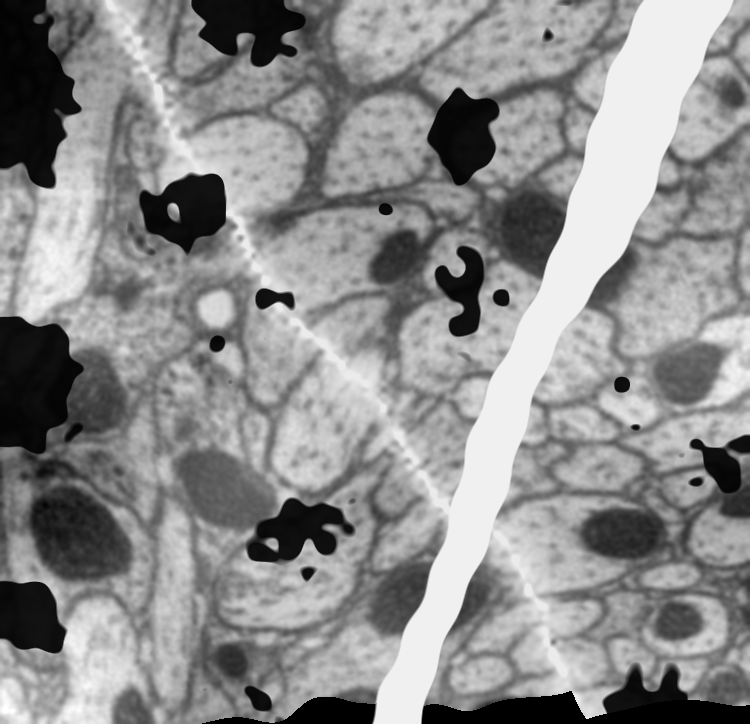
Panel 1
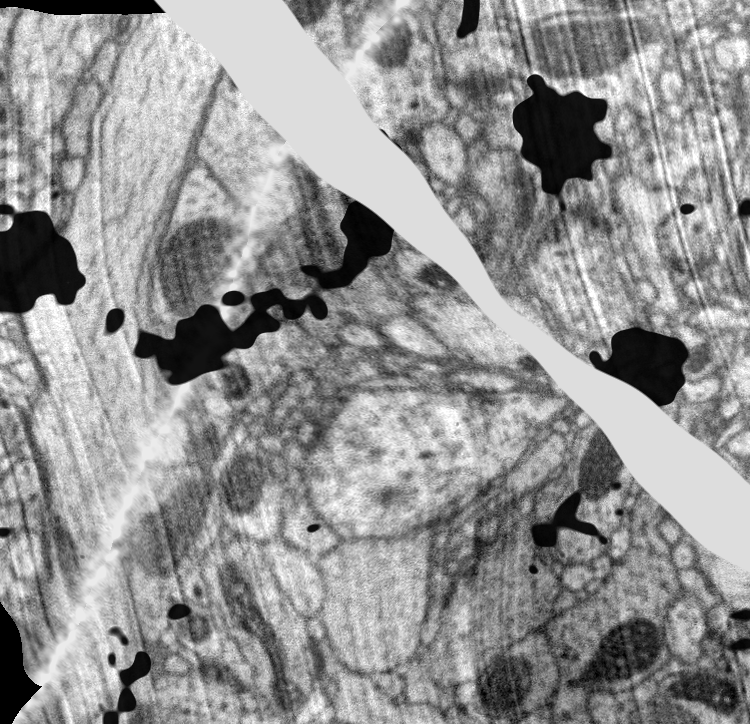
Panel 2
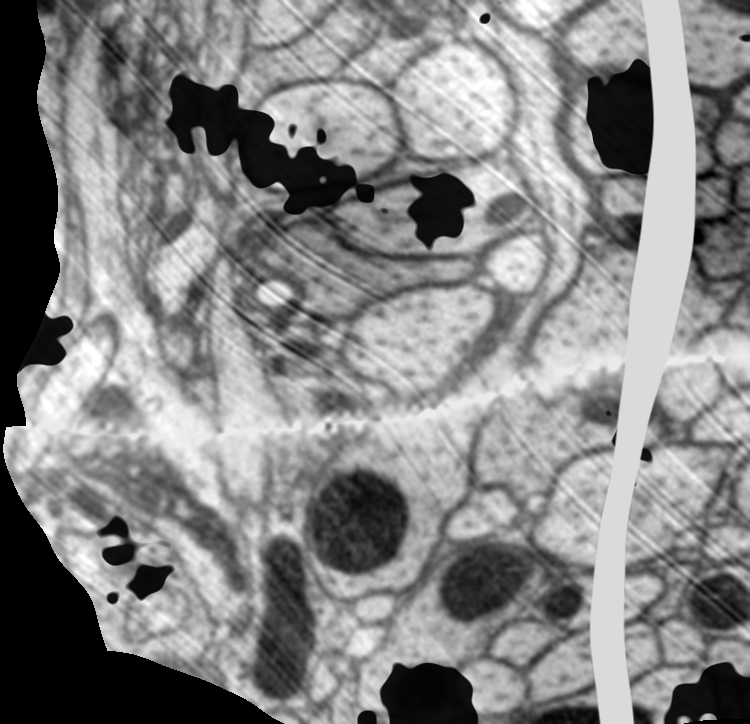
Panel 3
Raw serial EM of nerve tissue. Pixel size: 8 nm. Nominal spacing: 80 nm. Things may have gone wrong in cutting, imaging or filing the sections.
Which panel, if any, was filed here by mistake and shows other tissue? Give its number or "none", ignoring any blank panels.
2

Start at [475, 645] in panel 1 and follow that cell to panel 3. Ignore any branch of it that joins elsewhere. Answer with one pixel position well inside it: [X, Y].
[521, 642]

